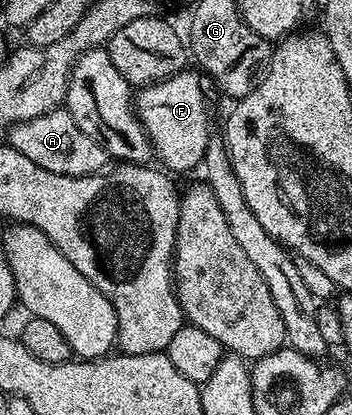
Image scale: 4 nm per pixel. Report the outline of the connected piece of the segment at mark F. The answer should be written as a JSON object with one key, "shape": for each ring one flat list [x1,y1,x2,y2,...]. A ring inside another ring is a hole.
{"shape":[[187,67,168,79,141,86,134,97,135,114,138,122,146,128,146,134,150,136,153,152,156,157,163,161,161,164,174,175,186,173,189,169,195,168,197,170,201,166,208,143,212,139,212,133,210,133,210,109,206,106,206,89,202,86,204,77,201,72,198,72,199,74,193,73,192,69]]}

